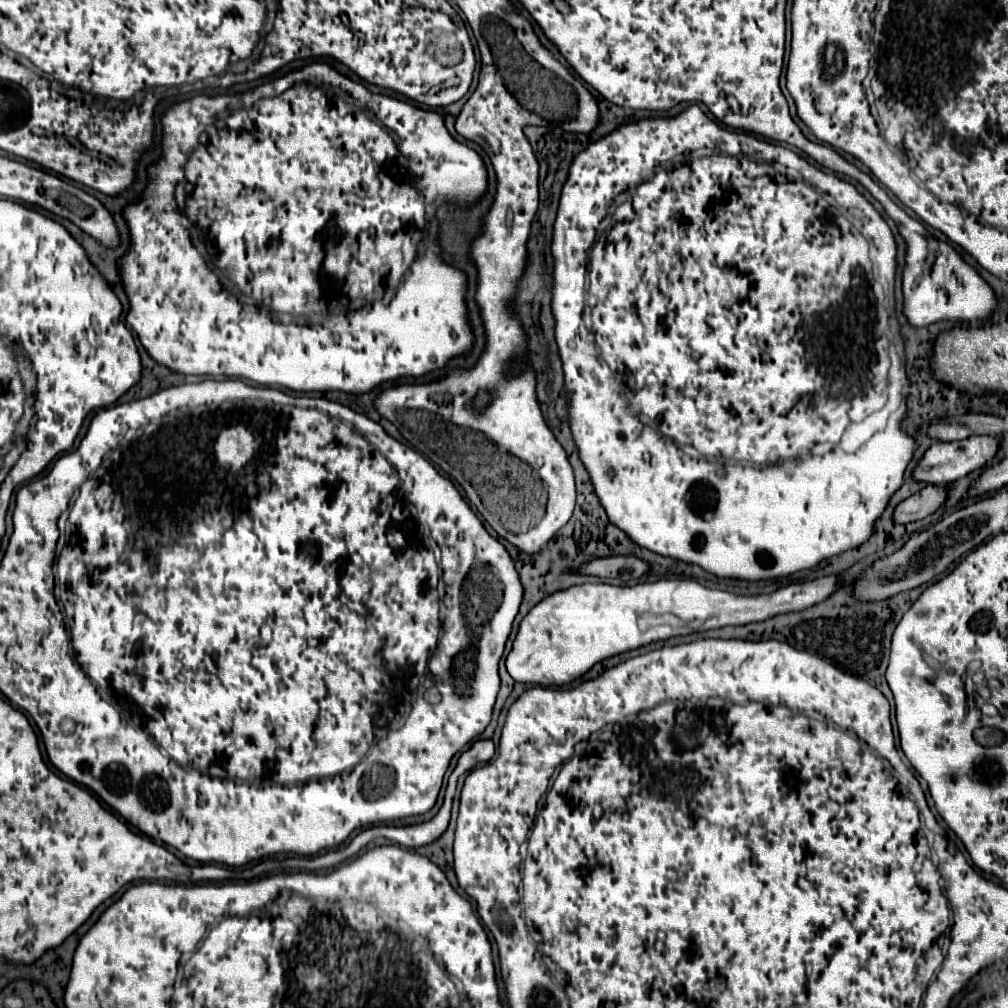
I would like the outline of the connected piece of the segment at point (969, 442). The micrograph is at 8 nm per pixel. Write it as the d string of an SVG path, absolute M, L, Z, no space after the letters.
M973 435L973 437L967 437L963 441L935 443L931 449L927 449L927 453L923 455L923 459L915 467L913 477L917 481L935 483L935 485L953 483L953 481L957 481L957 479L973 473L975 469L985 467L997 455L999 447L1001 447L1001 439L999 437L991 437L991 435Z

